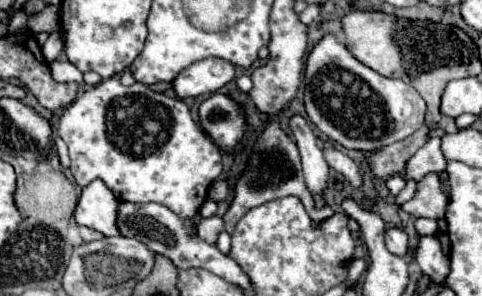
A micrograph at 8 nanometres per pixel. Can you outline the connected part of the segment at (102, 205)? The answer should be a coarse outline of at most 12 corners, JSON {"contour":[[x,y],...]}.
{"contour":[[102,181],[82,189],[74,219],[120,235],[120,201]]}

